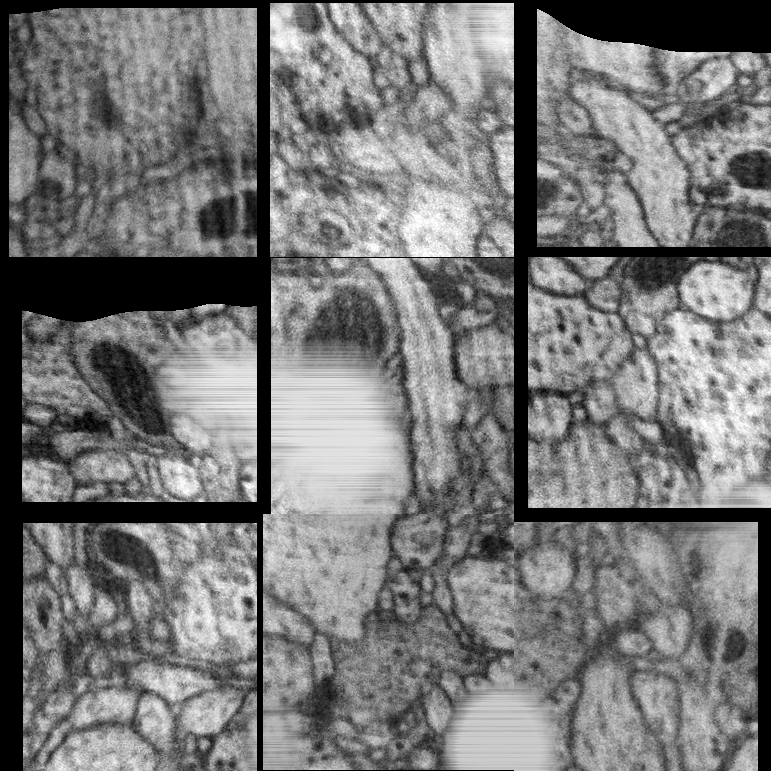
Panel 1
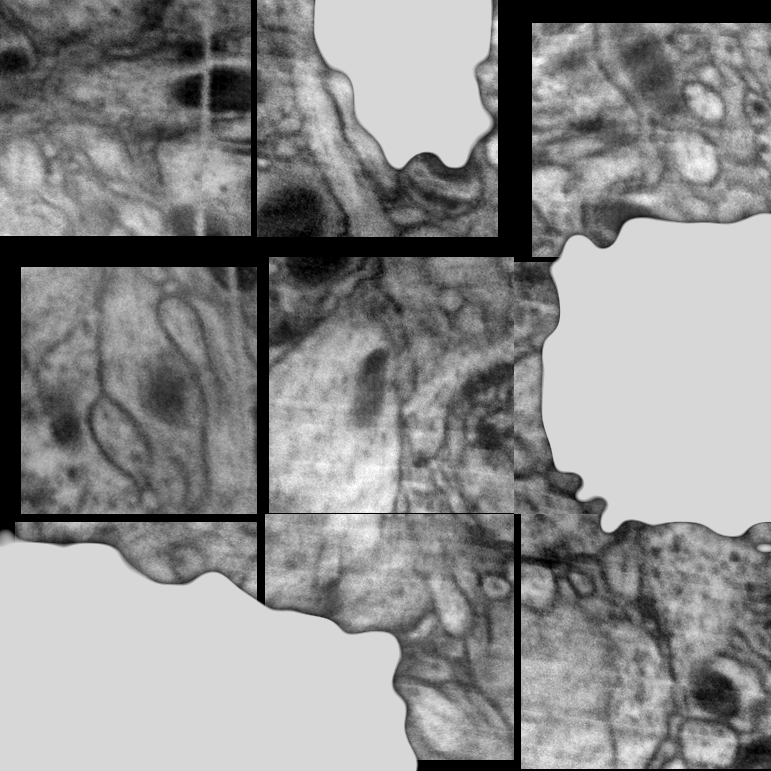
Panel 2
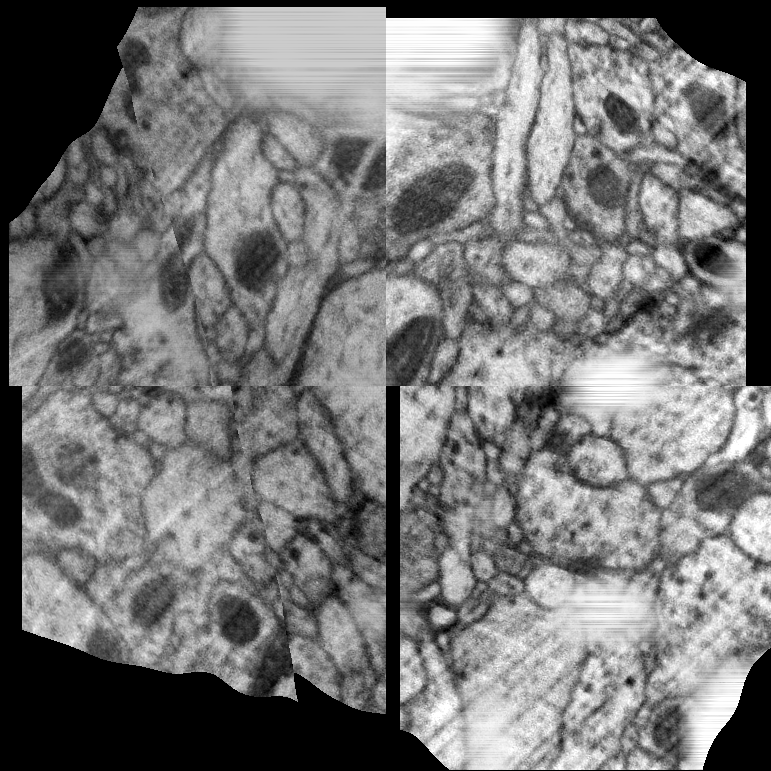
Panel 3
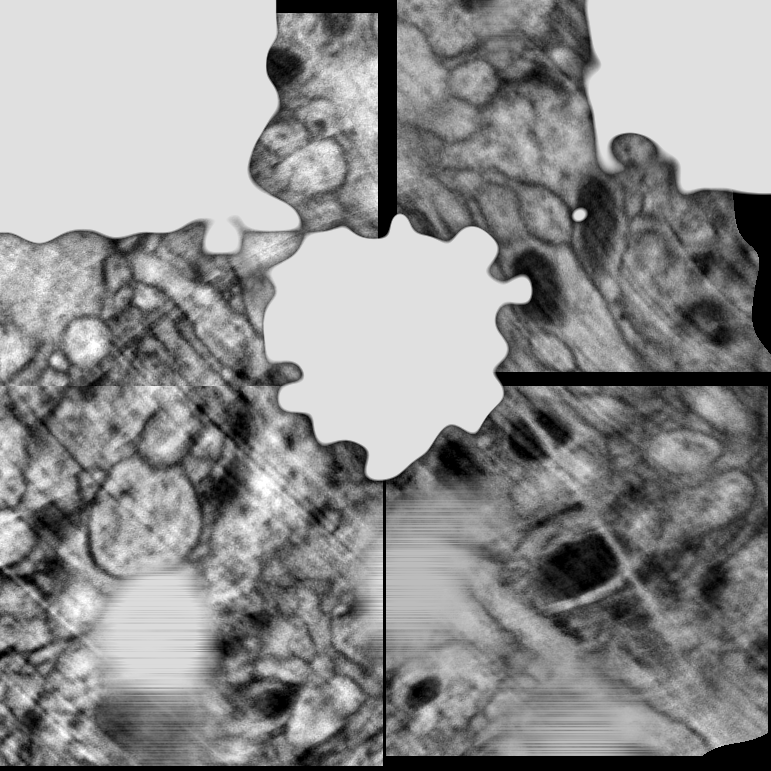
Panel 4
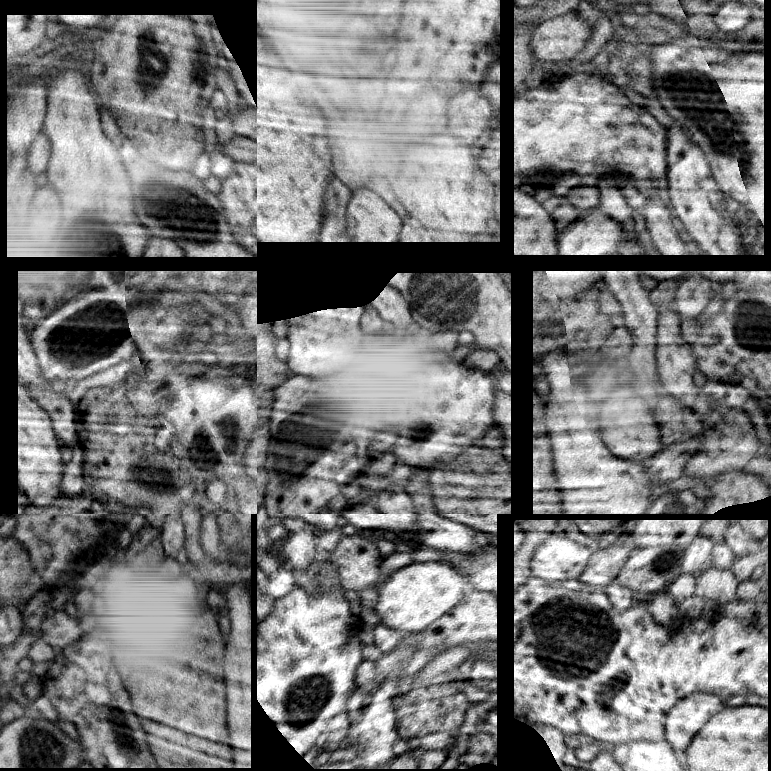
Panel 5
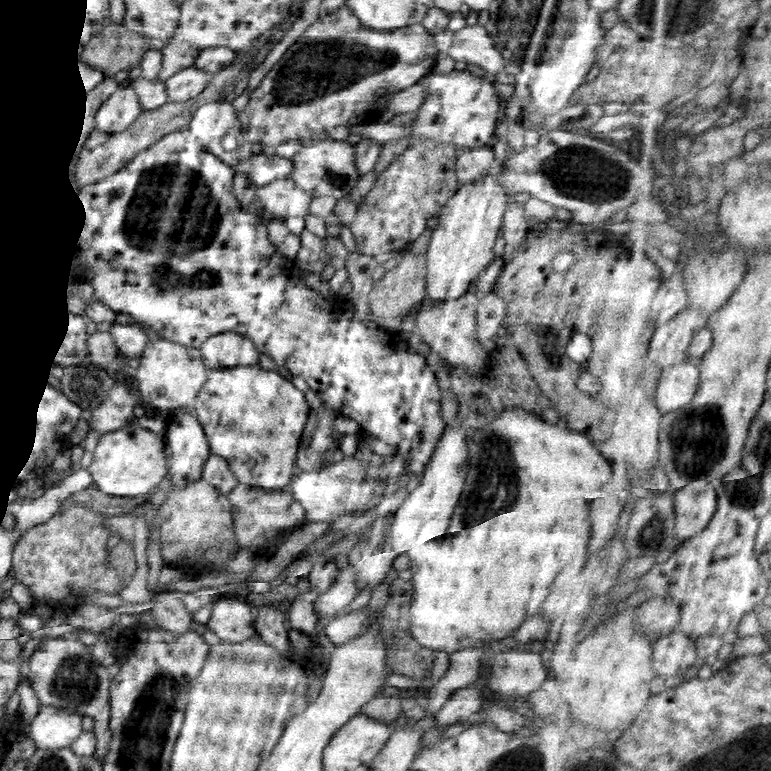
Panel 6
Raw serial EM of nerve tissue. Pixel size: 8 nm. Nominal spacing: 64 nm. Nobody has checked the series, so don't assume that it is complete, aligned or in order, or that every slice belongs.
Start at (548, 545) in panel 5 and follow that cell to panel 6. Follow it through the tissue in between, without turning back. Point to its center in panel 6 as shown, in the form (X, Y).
(209, 123)

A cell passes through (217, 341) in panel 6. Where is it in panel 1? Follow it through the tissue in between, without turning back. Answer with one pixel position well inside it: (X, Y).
(120, 706)

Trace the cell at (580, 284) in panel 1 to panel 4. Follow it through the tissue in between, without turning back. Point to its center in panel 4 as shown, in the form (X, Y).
(166, 437)

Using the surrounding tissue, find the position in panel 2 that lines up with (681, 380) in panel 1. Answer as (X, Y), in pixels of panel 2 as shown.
(669, 565)

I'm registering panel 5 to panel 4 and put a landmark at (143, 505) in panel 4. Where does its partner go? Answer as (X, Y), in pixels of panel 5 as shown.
(763, 764)

